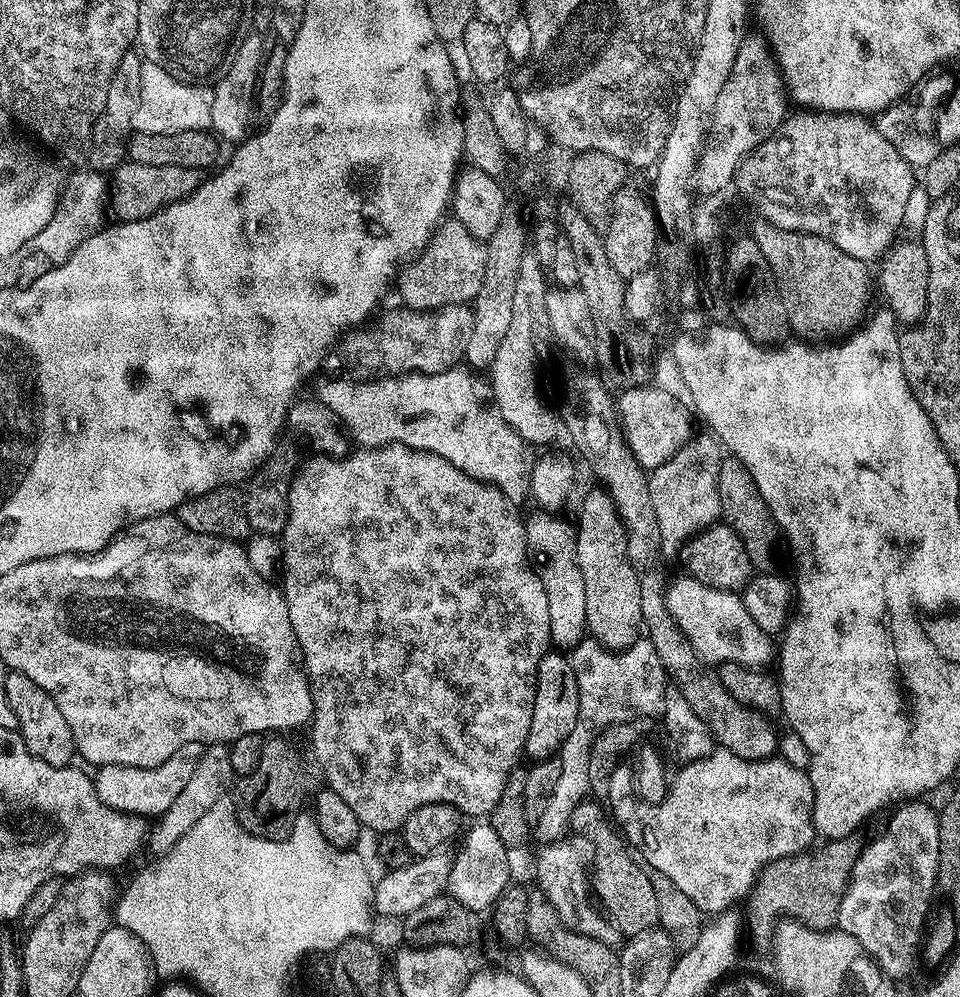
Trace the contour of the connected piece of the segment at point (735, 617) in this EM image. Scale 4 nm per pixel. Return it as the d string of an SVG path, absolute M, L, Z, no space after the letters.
M687 574L681 577L681 580L673 579L669 583L668 609L705 664L719 666L726 662L738 662L748 668L763 669L768 666L764 664L771 660L773 663L773 637L762 630L754 618L750 618L750 610L746 610L743 599L737 593L711 588Z

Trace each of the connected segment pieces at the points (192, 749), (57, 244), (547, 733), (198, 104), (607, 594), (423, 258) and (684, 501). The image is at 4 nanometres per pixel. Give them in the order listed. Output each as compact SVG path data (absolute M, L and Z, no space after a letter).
M190 742L185 748L180 749L170 758L166 758L166 762L162 762L162 766L153 768L122 766L121 764L99 765L94 772L98 798L102 798L102 802L106 802L106 806L119 812L132 812L136 816L145 818L159 818L166 810L170 810L174 798L178 798L178 794L182 794L186 782L190 782L190 774L194 774L204 749L205 745Z
M83 171L67 177L60 194L60 201L54 210L54 218L50 218L50 222L46 222L46 226L42 226L42 230L38 230L38 234L34 234L30 242L26 242L28 250L38 250L38 254L44 254L48 250L50 262L55 262L56 265L66 263L70 254L74 254L74 250L78 250L78 246L82 246L86 238L99 232L106 224L104 207L108 208L110 204L109 181L107 184L104 181L107 179L99 172Z
M556 650L549 651L538 666L536 693L534 694L534 718L530 718L530 734L526 734L524 756L527 759L530 758L529 761L535 762L537 760L549 760L550 757L557 755L562 742L566 742L566 738L570 738L570 730L574 730L577 722L578 678L574 678L574 670L570 666L567 655L561 654Z
M142 63L140 110L134 117L134 128L146 134L178 134L182 130L208 130L212 127L214 94L202 84L187 84L174 78L162 66Z
M603 490L588 492L580 504L576 529L576 561L586 586L587 635L609 652L620 652L641 639L642 601L638 590L638 574L630 566L626 554L626 534L614 502Z
M448 219L432 232L418 255L399 269L398 284L400 280L400 296L405 308L429 312L448 304L467 305L475 301L478 290L482 290L482 278L486 278L487 247L466 230L461 220Z
M711 434L703 435L695 435L687 444L681 446L670 459L662 462L662 466L651 469L648 477L650 499L654 502L654 514L658 514L658 530L662 530L662 538L665 542L672 543L673 540L678 546L691 540L699 532L721 519L720 499L718 498L718 470L722 459L722 445L717 437Z

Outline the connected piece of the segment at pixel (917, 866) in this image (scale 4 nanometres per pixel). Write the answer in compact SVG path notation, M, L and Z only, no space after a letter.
M908 802L897 807L893 811L897 812L893 814L888 830L860 853L835 918L839 931L853 936L880 965L880 971L893 981L910 975L916 964L918 965L922 937L925 935L926 921L930 916L928 907L932 904L932 891L935 893L938 888L938 812L935 807L927 808L920 803L924 802Z

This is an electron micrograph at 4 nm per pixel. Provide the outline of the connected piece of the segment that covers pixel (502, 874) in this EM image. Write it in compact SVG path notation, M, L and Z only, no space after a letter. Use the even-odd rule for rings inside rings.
M476 822L472 829L463 833L459 841L460 850L453 857L453 869L450 870L447 895L453 896L462 906L466 906L474 914L487 913L495 908L498 898L510 887L508 875L512 868L508 865L508 849L492 829L491 823ZM464 840L464 841L463 841Z

